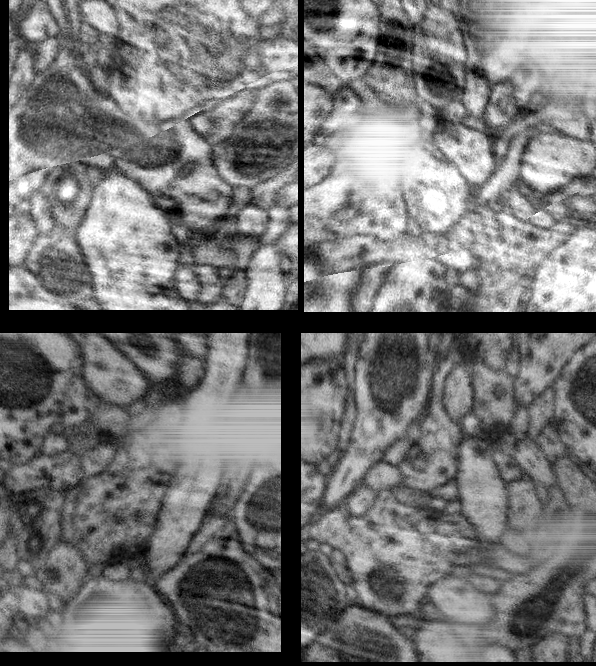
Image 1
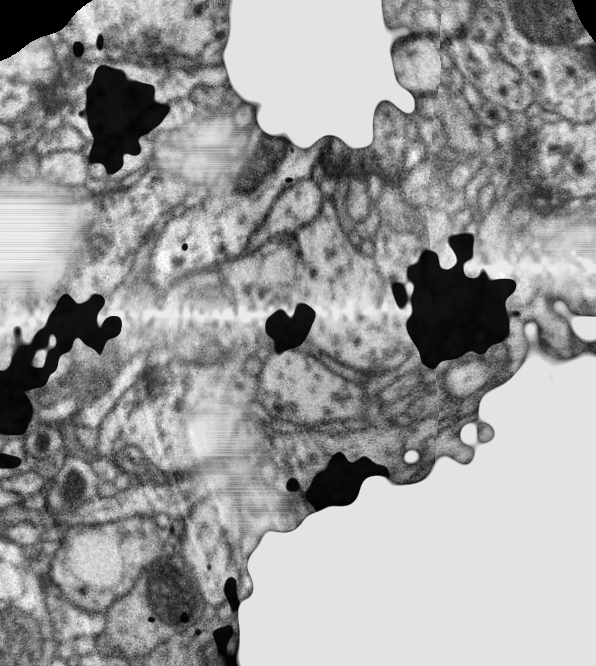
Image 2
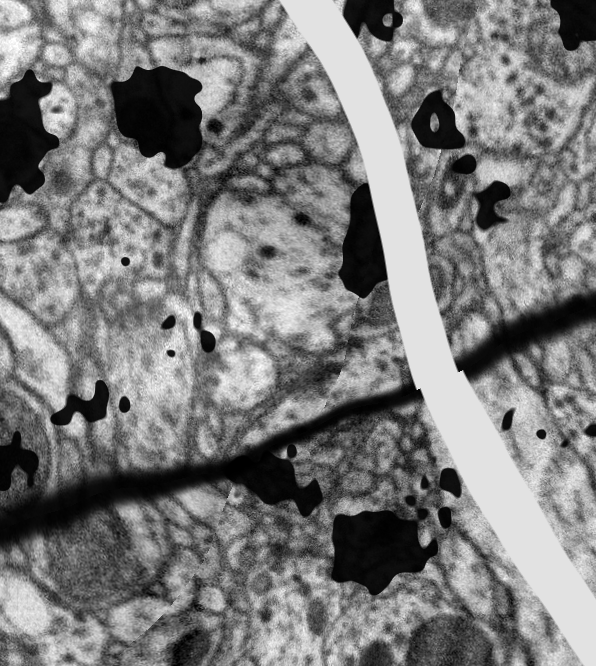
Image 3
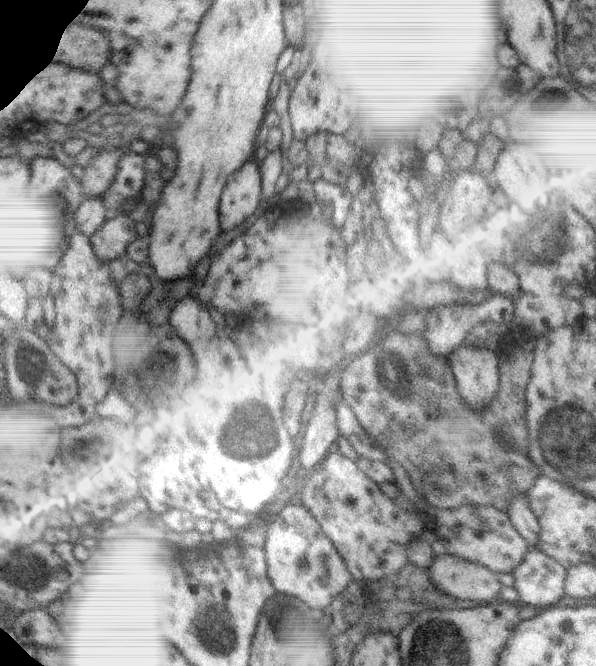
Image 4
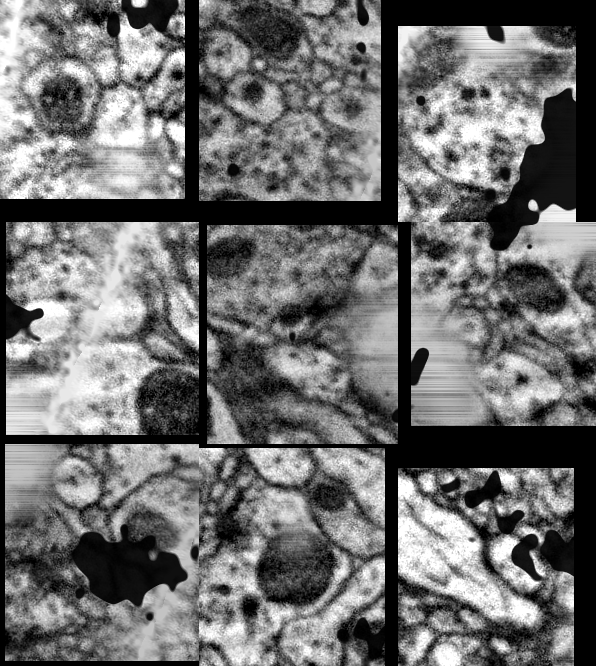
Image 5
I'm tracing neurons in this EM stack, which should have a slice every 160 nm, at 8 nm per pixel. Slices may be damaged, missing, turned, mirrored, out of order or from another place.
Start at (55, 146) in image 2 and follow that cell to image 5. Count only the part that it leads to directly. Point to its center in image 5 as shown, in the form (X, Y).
(225, 53)

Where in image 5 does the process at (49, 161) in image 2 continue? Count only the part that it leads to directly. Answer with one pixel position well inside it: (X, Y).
(249, 95)

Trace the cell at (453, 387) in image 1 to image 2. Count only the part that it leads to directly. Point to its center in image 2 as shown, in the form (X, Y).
(467, 377)

